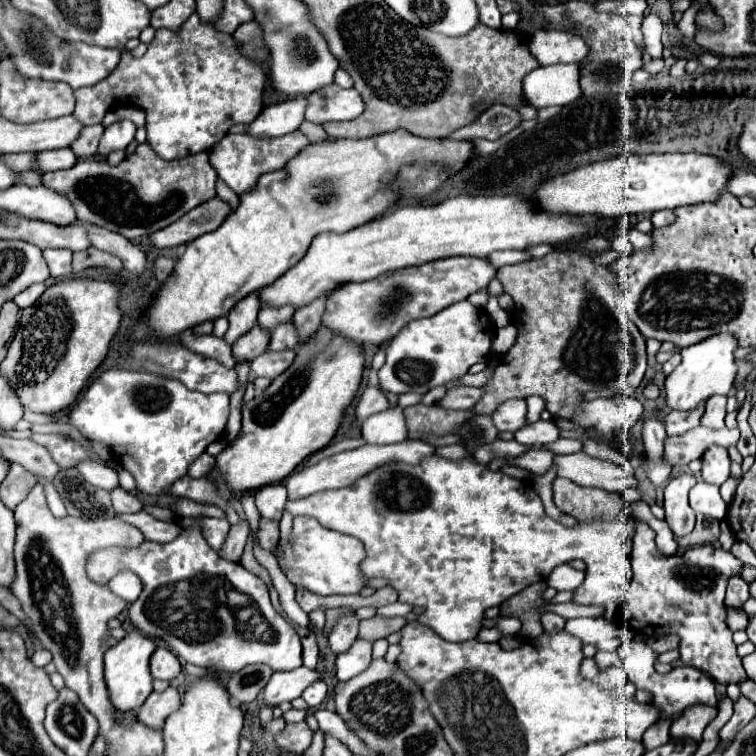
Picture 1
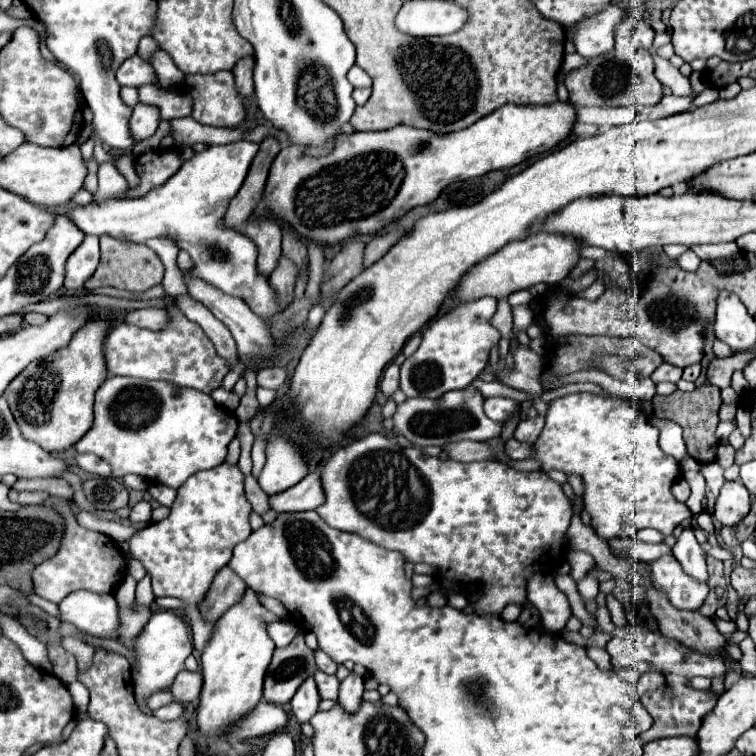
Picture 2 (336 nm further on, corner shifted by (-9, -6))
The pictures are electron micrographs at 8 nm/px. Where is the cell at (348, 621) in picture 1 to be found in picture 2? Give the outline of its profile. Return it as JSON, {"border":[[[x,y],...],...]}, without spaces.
{"border":[[[350,672],[342,682],[340,682],[340,696],[338,704],[346,712],[356,712],[358,704],[362,702],[362,692],[364,692],[364,678]]]}

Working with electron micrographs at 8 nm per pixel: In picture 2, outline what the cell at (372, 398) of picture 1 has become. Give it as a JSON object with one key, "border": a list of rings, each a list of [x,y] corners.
{"border":[[[388,364],[386,370],[384,370],[382,382],[380,382],[380,390],[382,390],[382,394],[384,394],[386,398],[392,398],[392,394],[400,388],[398,372],[400,372],[400,366],[396,366],[396,364]]]}

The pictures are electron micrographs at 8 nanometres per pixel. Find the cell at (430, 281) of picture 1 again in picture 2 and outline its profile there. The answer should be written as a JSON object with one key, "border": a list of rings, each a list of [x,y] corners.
{"border":[[[536,234],[518,242],[510,242],[504,248],[500,248],[500,252],[494,252],[492,256],[472,266],[462,276],[452,296],[458,298],[460,302],[474,302],[484,296],[502,300],[518,290],[526,290],[542,282],[558,284],[560,280],[564,280],[572,264],[576,264],[578,248],[580,244],[576,244],[576,240],[568,240],[568,236],[552,236],[552,234]]]}

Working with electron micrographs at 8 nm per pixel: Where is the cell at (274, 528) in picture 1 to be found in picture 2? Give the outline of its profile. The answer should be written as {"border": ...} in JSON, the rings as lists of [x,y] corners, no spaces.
{"border":[[[246,476],[246,498],[252,504],[252,510],[256,514],[266,514],[270,510],[270,502],[268,502],[268,494],[262,492],[262,488],[258,486],[258,480],[254,476]]]}

